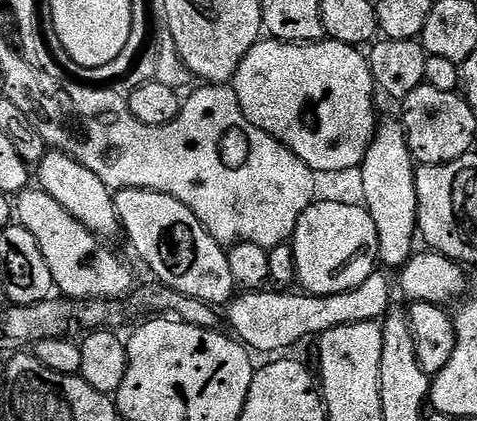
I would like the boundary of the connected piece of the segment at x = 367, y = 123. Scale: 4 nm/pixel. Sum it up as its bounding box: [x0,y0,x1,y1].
[233,39,377,174]

